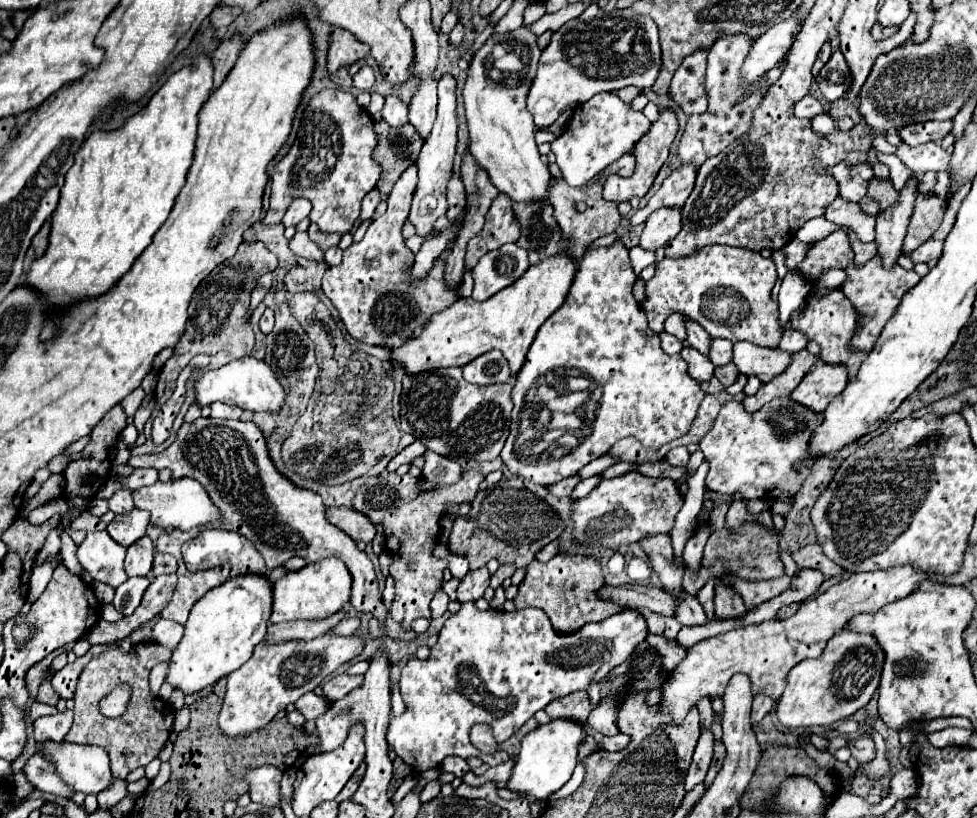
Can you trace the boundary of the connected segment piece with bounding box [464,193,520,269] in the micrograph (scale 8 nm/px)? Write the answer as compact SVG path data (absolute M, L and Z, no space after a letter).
M500 193L494 201L490 211L486 213L486 223L482 231L468 241L464 267L472 269L480 257L486 253L502 247L504 243L516 243L520 239L520 223L512 211L510 197Z

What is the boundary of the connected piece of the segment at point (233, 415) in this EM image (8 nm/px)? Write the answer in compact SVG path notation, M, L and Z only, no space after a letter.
M212 403L210 405L212 419L240 419L242 411L236 409L234 405L226 405L226 403Z

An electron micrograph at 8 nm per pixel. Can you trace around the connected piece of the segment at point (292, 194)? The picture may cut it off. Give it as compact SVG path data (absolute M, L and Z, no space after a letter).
M334 89L316 93L304 109L294 145L272 171L272 197L264 223L274 225L282 221L282 213L290 201L304 197L312 203L310 217L316 217L316 225L322 231L348 233L360 215L364 195L374 189L380 177L380 167L372 161L374 147L374 121L356 103L352 93Z

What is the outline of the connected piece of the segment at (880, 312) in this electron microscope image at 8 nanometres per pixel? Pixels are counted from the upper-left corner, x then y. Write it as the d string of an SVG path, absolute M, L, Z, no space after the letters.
M872 257L862 267L856 267L852 261L844 271L846 271L846 279L840 285L840 291L850 299L850 303L854 305L854 309L858 313L858 331L854 333L850 347L854 351L870 351L874 347L880 331L884 329L886 321L894 315L902 295L908 289L912 289L920 281L920 277L916 271L906 271L900 265L894 265L892 269L884 269L882 257Z

